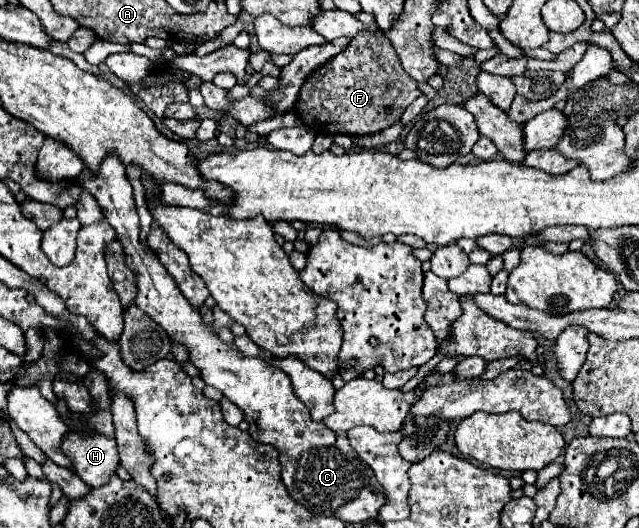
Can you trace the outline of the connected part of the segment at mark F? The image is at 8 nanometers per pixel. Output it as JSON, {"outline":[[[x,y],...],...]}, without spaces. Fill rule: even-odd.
{"outline":[[[364,28],[344,52],[308,76],[300,88],[302,100],[296,100],[294,112],[314,134],[370,136],[400,120],[408,104],[420,94],[418,82],[404,72],[386,34]]]}

